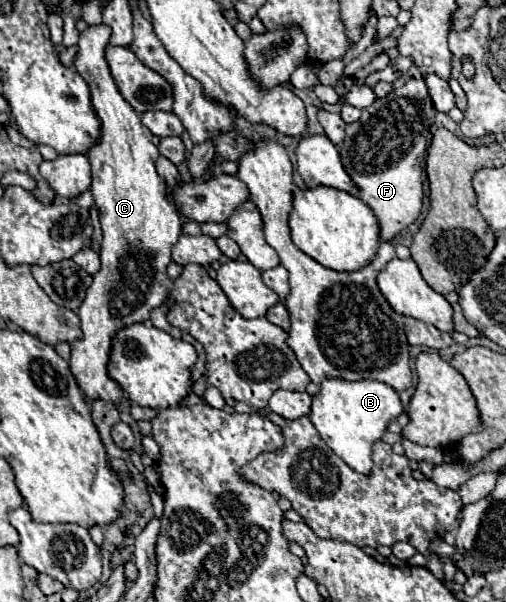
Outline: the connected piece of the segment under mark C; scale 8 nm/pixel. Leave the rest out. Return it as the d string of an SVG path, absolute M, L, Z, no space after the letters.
M106 24L88 26L80 34L80 52L74 60L76 72L90 86L92 108L102 124L96 148L88 150L88 160L92 164L90 192L102 226L102 244L98 252L102 268L94 276L88 296L78 310L84 338L72 344L70 370L86 398L118 406L124 394L106 374L110 340L122 326L148 320L150 310L164 302L172 286L166 266L172 260L170 250L180 238L182 220L174 204L166 200L166 182L154 168L160 154L152 144L152 134L140 124L140 116L120 96L114 78L110 76L110 68L104 58L108 40L110 28Z

